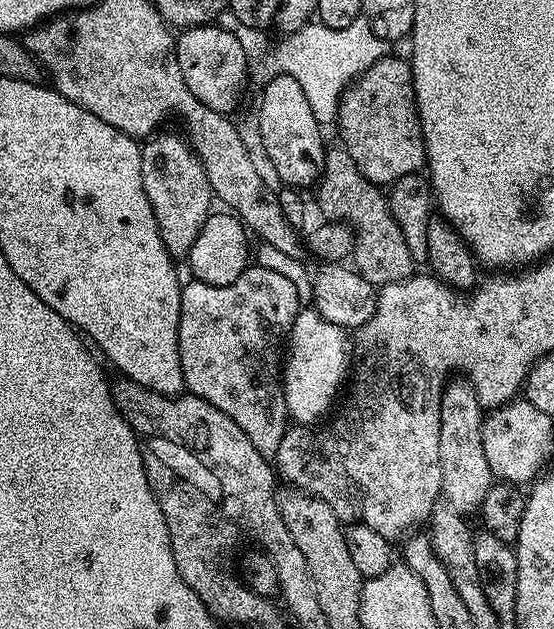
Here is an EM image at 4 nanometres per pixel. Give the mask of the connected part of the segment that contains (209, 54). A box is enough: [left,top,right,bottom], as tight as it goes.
[176,25,248,116]

